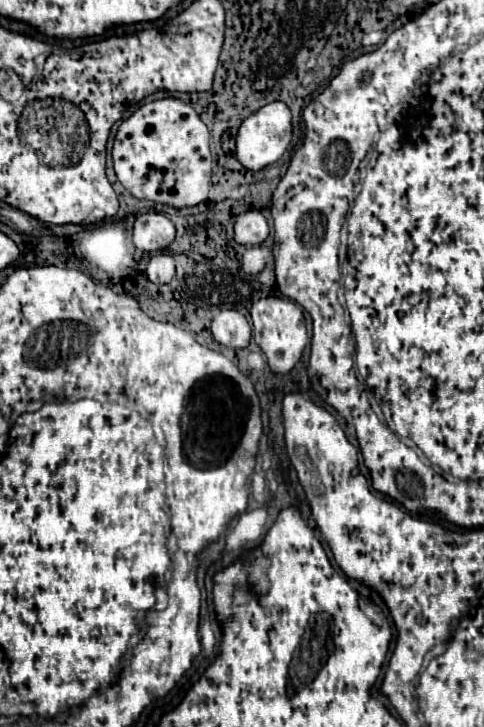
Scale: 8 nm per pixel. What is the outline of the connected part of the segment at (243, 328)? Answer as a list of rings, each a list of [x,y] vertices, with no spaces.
[[[221,310],[212,320],[210,330],[214,340],[228,348],[246,348],[252,336],[248,320],[236,310]]]

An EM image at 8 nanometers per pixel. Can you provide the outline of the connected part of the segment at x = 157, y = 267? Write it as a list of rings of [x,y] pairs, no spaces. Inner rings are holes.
[[[156,254],[146,270],[150,282],[154,284],[168,284],[174,278],[174,258],[170,254]]]

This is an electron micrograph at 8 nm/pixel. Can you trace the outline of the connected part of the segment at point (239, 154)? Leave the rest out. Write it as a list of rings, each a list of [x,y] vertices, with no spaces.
[[[272,102],[260,108],[256,114],[250,114],[238,128],[236,136],[236,158],[246,170],[262,170],[274,164],[288,148],[292,140],[292,124],[290,124],[290,110],[284,102]]]

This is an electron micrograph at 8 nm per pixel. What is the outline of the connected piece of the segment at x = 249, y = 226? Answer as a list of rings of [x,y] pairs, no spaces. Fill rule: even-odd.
[[[248,210],[238,216],[234,226],[234,240],[244,246],[262,244],[268,238],[268,224],[266,218],[258,210]]]

